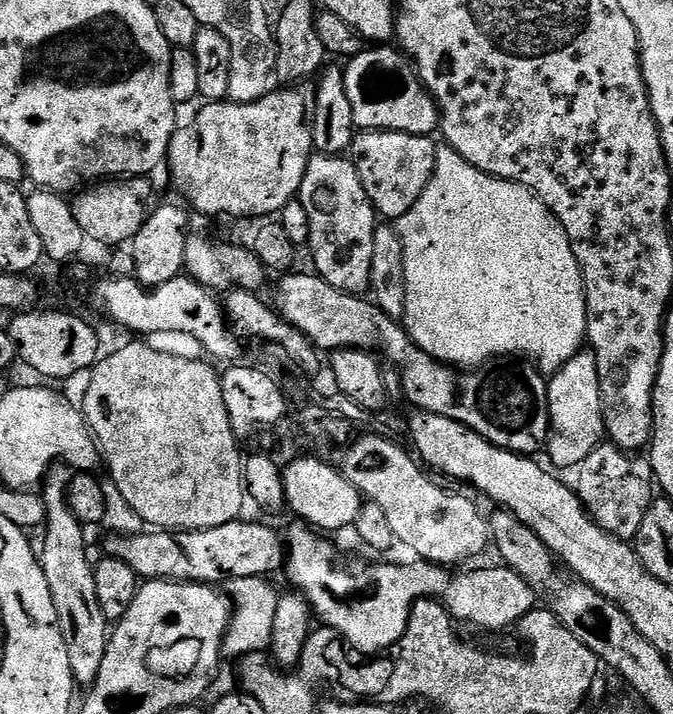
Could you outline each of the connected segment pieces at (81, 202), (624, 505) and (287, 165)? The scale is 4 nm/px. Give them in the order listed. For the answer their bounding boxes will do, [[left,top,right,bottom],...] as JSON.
[[71,176,152,246],[574,442,654,537],[166,86,313,217]]

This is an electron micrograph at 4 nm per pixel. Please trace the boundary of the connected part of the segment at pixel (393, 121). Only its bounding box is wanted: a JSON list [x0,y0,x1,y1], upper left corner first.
[343,46,440,136]

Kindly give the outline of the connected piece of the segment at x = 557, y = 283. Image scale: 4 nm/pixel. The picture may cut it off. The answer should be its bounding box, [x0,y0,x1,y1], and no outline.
[398,146,588,374]

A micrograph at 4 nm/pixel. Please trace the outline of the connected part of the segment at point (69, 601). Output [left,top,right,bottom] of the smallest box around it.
[38,466,110,681]

